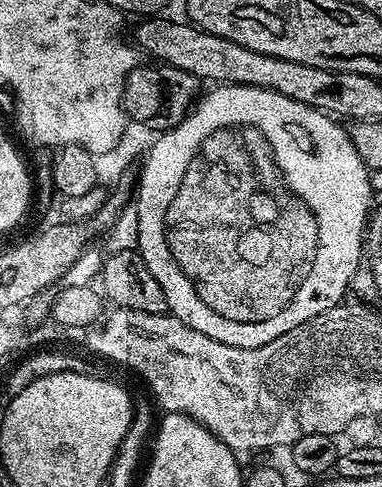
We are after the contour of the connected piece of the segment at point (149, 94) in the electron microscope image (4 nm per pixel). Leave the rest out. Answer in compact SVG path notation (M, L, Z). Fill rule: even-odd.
M140 63L125 79L123 110L132 122L154 131L166 131L177 126L190 112L201 93L198 77L162 63Z

